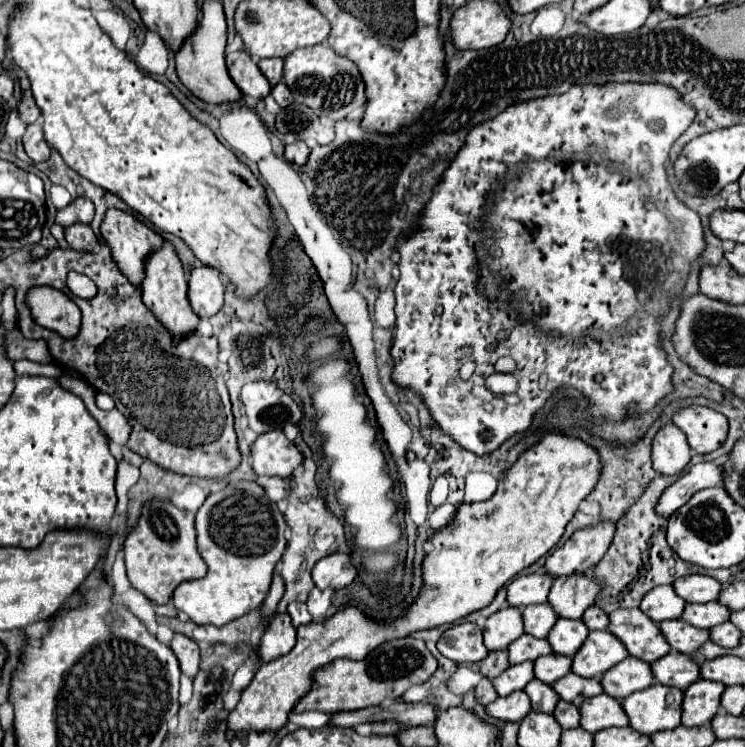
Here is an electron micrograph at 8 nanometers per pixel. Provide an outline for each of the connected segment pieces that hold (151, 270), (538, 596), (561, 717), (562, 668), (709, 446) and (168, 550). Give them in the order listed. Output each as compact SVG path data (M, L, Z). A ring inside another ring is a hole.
M165 240L161 248L153 250L145 258L145 278L141 282L141 292L143 292L143 302L149 306L149 310L153 314L157 314L157 320L161 320L161 324L165 324L165 328L169 328L173 340L179 340L181 336L187 336L189 332L193 332L197 328L199 316L195 316L193 310L189 308L185 270L181 266L177 250L171 242Z
M535 572L535 574L523 574L517 576L507 586L507 602L509 606L529 606L529 604L541 604L547 602L549 588L553 586L553 576L547 572Z
M561 700L555 708L555 718L557 722L561 724L561 728L577 728L579 722L581 722L581 714L579 714L579 708L575 704L569 704L565 700Z
M547 654L535 660L535 678L539 678L545 684L553 684L559 678L567 676L571 672L573 660L563 654Z
M707 406L679 408L673 414L673 424L685 432L689 446L699 454L717 450L725 442L729 430L727 418Z
M149 502L149 508L141 510L141 516L133 530L125 538L125 566L127 578L133 588L143 592L155 604L167 604L173 590L183 580L203 578L207 564L195 546L193 512L177 508L173 502Z

